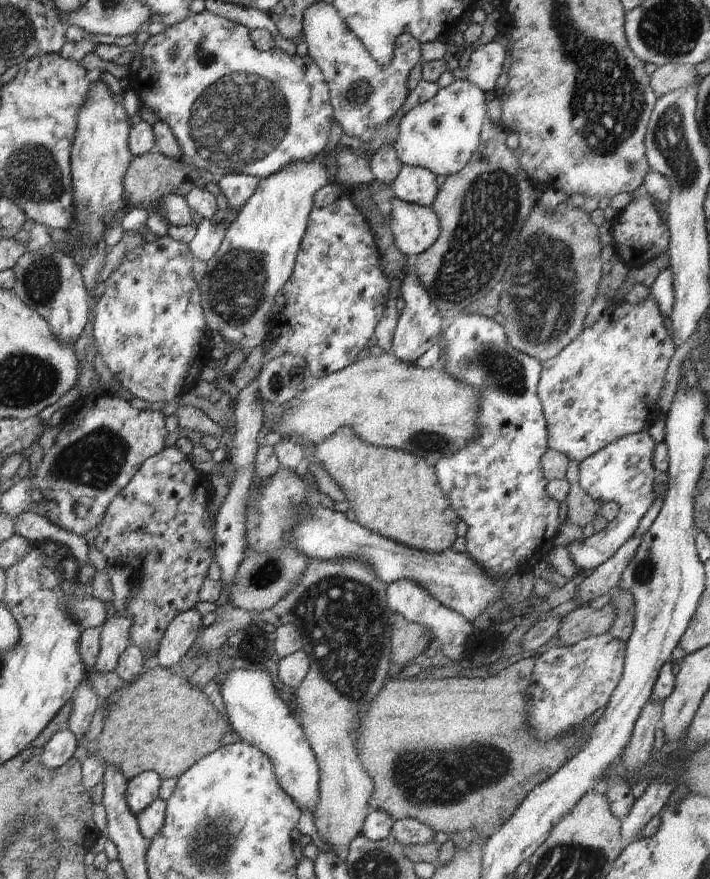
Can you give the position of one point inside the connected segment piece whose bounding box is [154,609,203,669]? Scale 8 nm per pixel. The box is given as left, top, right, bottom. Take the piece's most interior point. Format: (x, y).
(180, 634)

